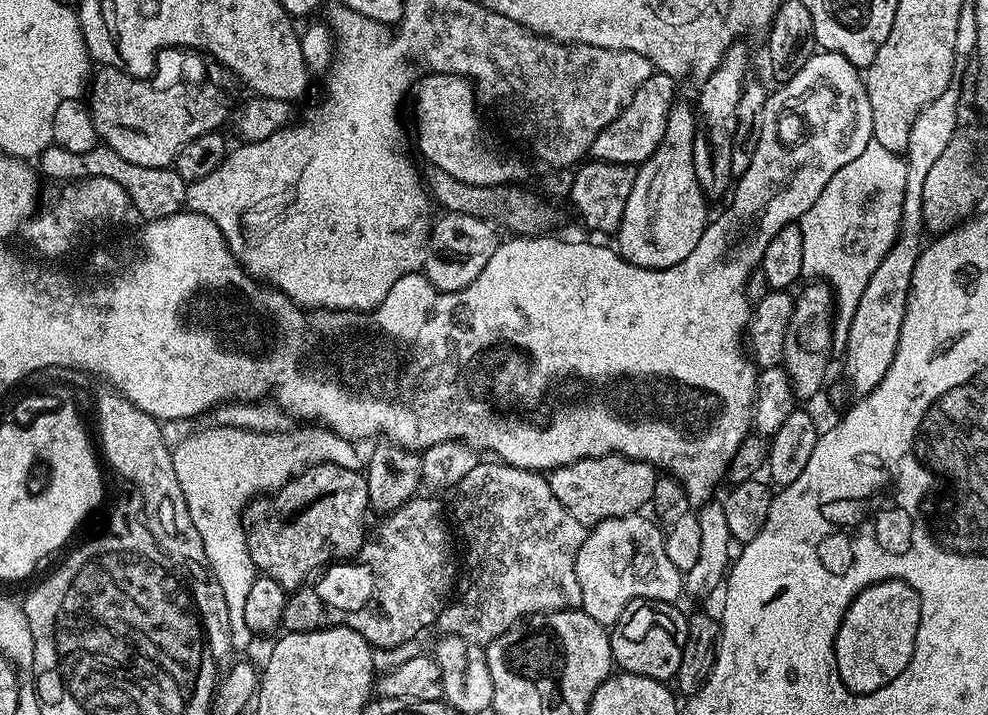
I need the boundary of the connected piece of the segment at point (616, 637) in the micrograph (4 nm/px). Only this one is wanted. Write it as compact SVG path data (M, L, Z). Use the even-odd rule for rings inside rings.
M635 600L626 606L626 610L622 610L622 614L610 628L612 659L617 669L661 682L671 681L675 677L682 662L682 650L686 646L688 633L688 616L680 613L676 607L675 603L666 600Z

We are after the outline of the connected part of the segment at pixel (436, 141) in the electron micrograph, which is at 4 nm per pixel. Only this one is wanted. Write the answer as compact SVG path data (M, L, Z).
M428 72L424 76L417 75L410 91L412 102L412 120L416 123L416 148L428 159L433 168L446 170L450 178L458 178L458 182L466 182L470 186L513 186L524 182L528 176L528 168L512 152L507 152L502 145L484 129L480 116L476 113L478 100L474 95L472 81L458 74L445 72Z

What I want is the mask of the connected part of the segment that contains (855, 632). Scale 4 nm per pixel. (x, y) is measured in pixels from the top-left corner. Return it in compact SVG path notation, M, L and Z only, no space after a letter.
M884 580L866 587L852 600L835 636L835 664L840 681L856 695L888 685L913 657L921 622L919 594L901 580Z

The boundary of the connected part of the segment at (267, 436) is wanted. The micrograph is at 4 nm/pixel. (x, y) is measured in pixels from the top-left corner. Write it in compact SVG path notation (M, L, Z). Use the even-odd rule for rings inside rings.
M228 402L215 409L215 416L217 422L224 428L204 428L192 436L193 421L174 418L163 421L160 429L166 446L172 449L174 474L178 474L182 494L186 494L186 506L190 506L190 518L194 518L194 526L198 534L202 534L202 546L206 546L206 558L210 558L210 566L218 578L218 586L222 586L222 594L226 594L226 607L230 610L233 649L240 650L254 640L254 633L250 630L250 626L246 626L246 597L250 594L250 586L258 575L252 566L244 537L242 523L244 507L257 494L276 491L312 464L337 464L359 469L362 456L360 460L360 452L356 449L359 447L353 441L342 438L337 432L332 432L323 426L296 426L300 428L294 429L293 432L276 432L283 426L284 420L286 421L286 413L275 402Z

